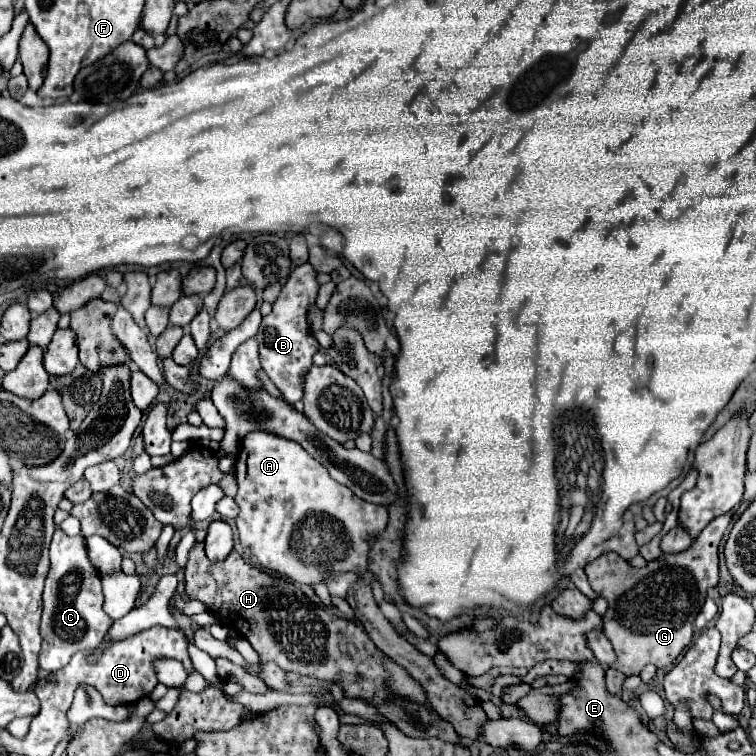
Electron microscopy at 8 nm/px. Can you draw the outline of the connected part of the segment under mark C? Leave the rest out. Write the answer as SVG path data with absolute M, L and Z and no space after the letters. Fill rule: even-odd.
M57 527L51 541L51 569L43 591L43 647L39 653L39 667L47 673L63 669L77 651L95 649L111 623L113 619L103 611L101 575L89 561L85 537L69 537Z

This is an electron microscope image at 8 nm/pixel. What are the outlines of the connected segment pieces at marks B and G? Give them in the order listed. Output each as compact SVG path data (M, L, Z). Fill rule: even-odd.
M305 263L295 267L289 279L283 283L281 293L277 301L273 303L271 315L263 317L263 323L257 331L261 365L267 377L283 393L289 405L297 403L303 397L303 379L313 365L313 355L319 351L319 343L307 325L307 311L311 305L315 305L317 291L319 291L319 283L317 283L317 271L313 269L313 265Z
M731 513L721 515L713 519L701 535L691 543L691 547L683 553L675 555L663 555L645 567L631 567L621 555L609 551L597 557L593 563L585 567L585 573L589 577L589 583L593 591L607 599L609 607L603 615L603 633L613 643L615 649L615 663L611 663L611 669L621 671L623 675L639 675L641 669L647 663L653 663L655 667L669 667L673 661L681 655L681 651L691 643L693 637L693 619L699 613L699 607L703 607L703 599L707 597L707 591L719 583L719 543L723 539L723 533L731 521Z

